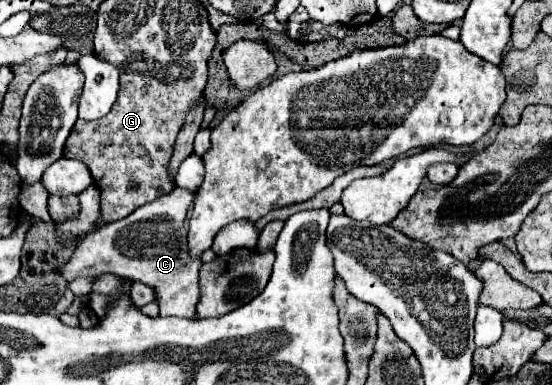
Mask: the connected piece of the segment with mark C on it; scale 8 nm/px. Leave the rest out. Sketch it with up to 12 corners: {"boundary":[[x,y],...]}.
{"boundary":[[175,187],[107,223],[57,269],[155,291],[161,317],[193,319],[201,259]]}

